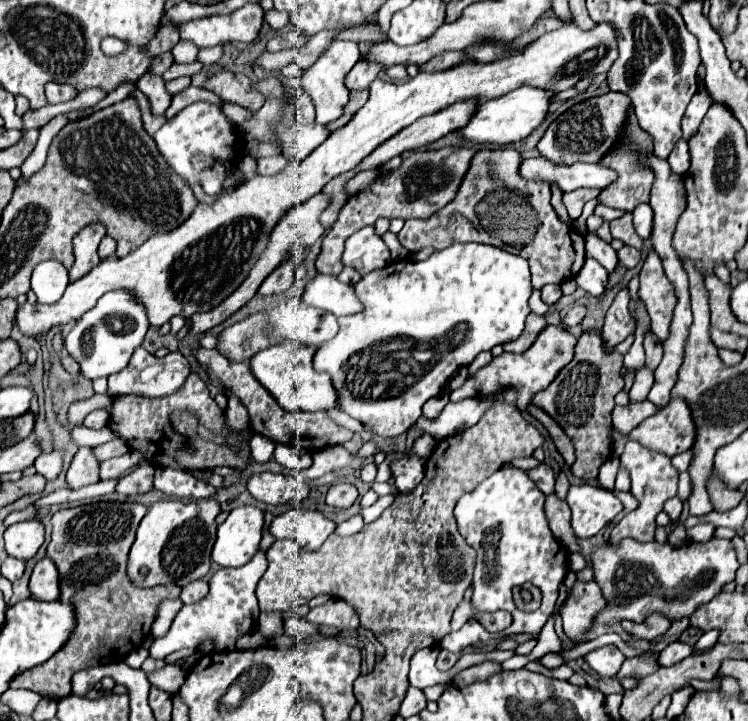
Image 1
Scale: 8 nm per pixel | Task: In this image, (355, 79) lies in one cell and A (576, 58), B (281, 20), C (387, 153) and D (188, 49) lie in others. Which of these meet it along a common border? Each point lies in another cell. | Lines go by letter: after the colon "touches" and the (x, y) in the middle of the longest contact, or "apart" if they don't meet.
A: touches (372, 81)
B: apart
C: apart
D: apart

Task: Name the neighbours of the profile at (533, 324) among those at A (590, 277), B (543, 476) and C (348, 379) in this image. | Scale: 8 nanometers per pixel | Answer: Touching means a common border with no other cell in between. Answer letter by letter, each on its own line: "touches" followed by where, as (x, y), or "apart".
A: apart
B: apart
C: touches (521, 333)

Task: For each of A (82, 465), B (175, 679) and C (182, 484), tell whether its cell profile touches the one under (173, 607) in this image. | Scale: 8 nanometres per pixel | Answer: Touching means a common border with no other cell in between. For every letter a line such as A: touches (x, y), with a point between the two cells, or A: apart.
A: apart
B: apart
C: apart

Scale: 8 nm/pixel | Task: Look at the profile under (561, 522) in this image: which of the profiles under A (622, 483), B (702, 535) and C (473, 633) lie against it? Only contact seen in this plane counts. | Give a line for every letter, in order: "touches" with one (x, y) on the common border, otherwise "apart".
A: apart
B: apart
C: touches (549, 527)

